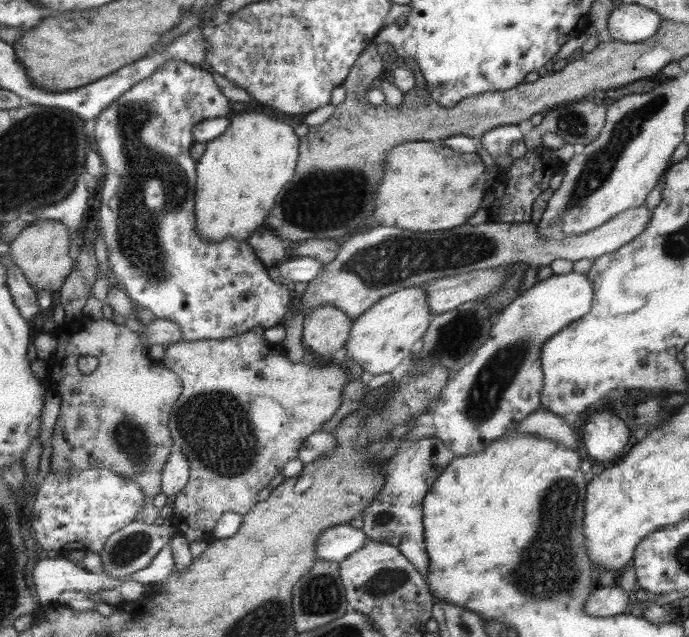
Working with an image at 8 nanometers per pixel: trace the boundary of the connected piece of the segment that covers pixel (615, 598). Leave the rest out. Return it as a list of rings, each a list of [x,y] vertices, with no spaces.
[[[619,576],[613,577],[614,586],[611,588],[599,586],[597,590],[591,592],[585,601],[585,614],[595,616],[595,618],[605,618],[621,614],[627,604],[627,593],[619,585]]]

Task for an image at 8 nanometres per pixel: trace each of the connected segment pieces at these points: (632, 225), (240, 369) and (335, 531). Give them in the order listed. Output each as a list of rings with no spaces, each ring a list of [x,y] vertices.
[[[645,206],[628,209],[595,230],[560,240],[542,240],[536,232],[536,226],[529,222],[486,222],[478,226],[466,223],[453,229],[427,233],[405,232],[393,226],[371,226],[363,234],[355,234],[345,244],[341,244],[334,260],[324,264],[322,272],[307,283],[299,295],[299,312],[305,314],[319,305],[331,305],[355,320],[385,295],[409,286],[419,287],[437,278],[460,276],[514,263],[549,265],[558,258],[571,263],[582,259],[592,262],[594,258],[621,248],[643,232],[650,220],[650,212]]]
[[[253,327],[237,337],[193,342],[181,340],[164,348],[161,364],[179,376],[183,383],[180,396],[169,413],[172,444],[189,462],[187,485],[174,495],[167,515],[176,534],[185,537],[187,544],[203,539],[224,512],[247,513],[258,502],[257,492],[279,474],[279,468],[285,462],[297,458],[295,452],[305,438],[320,430],[341,404],[343,387],[348,382],[345,369],[331,362],[325,366],[291,364],[279,352],[273,356],[274,344],[259,336],[263,336],[263,329]]]
[[[349,523],[329,527],[317,537],[317,558],[339,563],[359,550],[366,539],[361,529],[353,528]]]

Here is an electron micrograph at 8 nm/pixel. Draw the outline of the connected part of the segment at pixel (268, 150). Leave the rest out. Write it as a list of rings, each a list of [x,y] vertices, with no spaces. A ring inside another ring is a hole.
[[[251,110],[251,112],[238,112],[230,116],[227,130],[221,133],[221,136],[206,143],[203,154],[201,154],[199,160],[196,162],[195,216],[197,219],[198,235],[201,235],[201,238],[205,239],[206,242],[220,242],[223,238],[233,238],[234,240],[245,242],[250,234],[252,234],[253,230],[260,228],[261,224],[263,224],[263,220],[266,220],[265,216],[268,216],[268,213],[275,205],[277,192],[281,190],[281,187],[286,182],[291,181],[293,170],[296,170],[296,160],[300,154],[300,150],[297,149],[299,140],[300,138],[297,138],[297,135],[293,133],[292,127],[283,122],[280,122],[279,120],[276,120],[275,118],[269,118],[265,112],[260,112],[259,110]]]

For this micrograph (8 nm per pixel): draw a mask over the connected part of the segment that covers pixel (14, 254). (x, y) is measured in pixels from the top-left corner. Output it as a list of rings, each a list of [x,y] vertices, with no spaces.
[[[50,219],[33,220],[32,224],[23,229],[7,247],[7,259],[11,259],[21,270],[25,281],[33,290],[57,290],[65,276],[71,270],[69,257],[69,232],[61,222]]]

